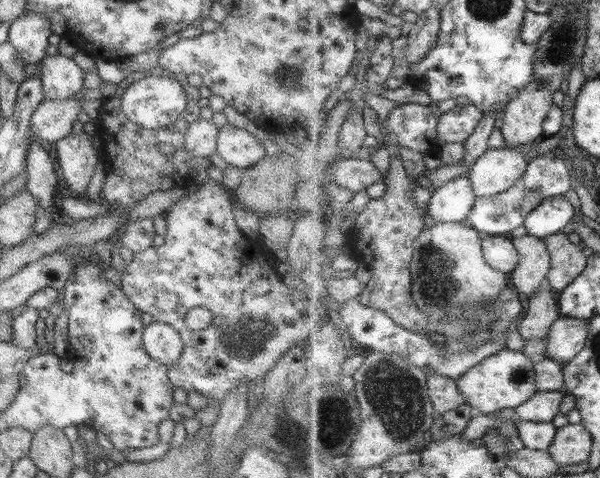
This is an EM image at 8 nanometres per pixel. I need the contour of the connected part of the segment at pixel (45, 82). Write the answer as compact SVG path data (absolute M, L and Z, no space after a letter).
M59 53L46 55L40 67L38 78L45 100L68 100L75 92L83 90L83 72L71 57Z

